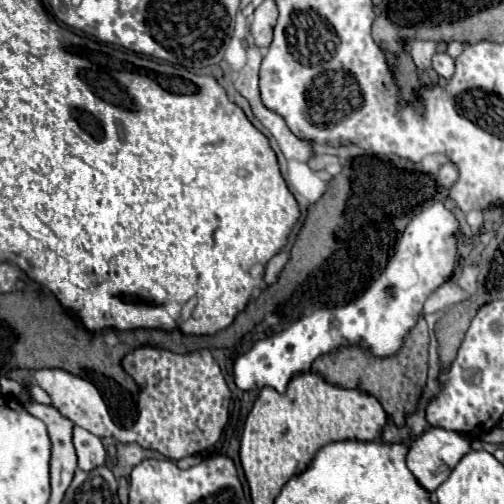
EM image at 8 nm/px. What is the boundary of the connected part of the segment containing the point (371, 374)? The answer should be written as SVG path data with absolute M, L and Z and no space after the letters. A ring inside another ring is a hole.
M418 323L412 333L406 339L406 345L396 357L390 359L370 359L370 355L360 347L344 347L340 353L330 353L312 365L312 371L322 375L326 383L332 383L336 387L344 389L360 389L368 395L374 395L380 405L384 407L386 415L394 421L396 427L406 425L406 417L416 411L416 405L420 401L422 389L426 387L426 375L428 375L428 327L426 323ZM422 347L422 353L420 353Z

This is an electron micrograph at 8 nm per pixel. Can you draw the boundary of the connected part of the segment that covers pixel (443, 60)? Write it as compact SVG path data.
M436 53L436 55L432 57L432 67L434 67L434 71L436 71L440 77L444 77L446 81L452 79L452 71L456 69L454 59L452 59L448 53Z

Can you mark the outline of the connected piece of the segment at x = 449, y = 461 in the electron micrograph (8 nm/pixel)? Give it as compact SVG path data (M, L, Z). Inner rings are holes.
M432 427L428 431L424 431L420 437L416 437L412 441L412 445L408 447L406 453L406 465L412 471L412 475L418 479L418 483L428 491L434 493L436 487L450 475L452 467L456 467L456 463L470 451L470 443L468 439L460 437L454 431L446 431L440 427Z

